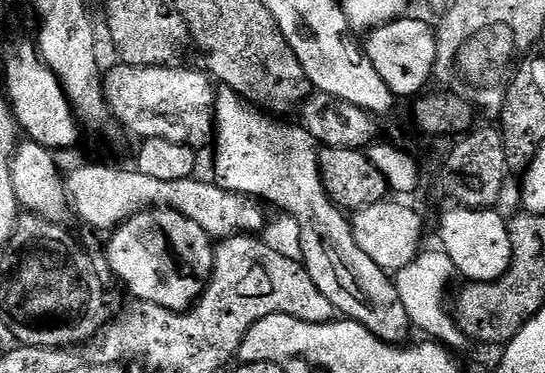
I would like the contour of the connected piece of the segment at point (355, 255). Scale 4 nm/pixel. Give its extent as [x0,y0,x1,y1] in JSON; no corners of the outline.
[212,87,412,344]

